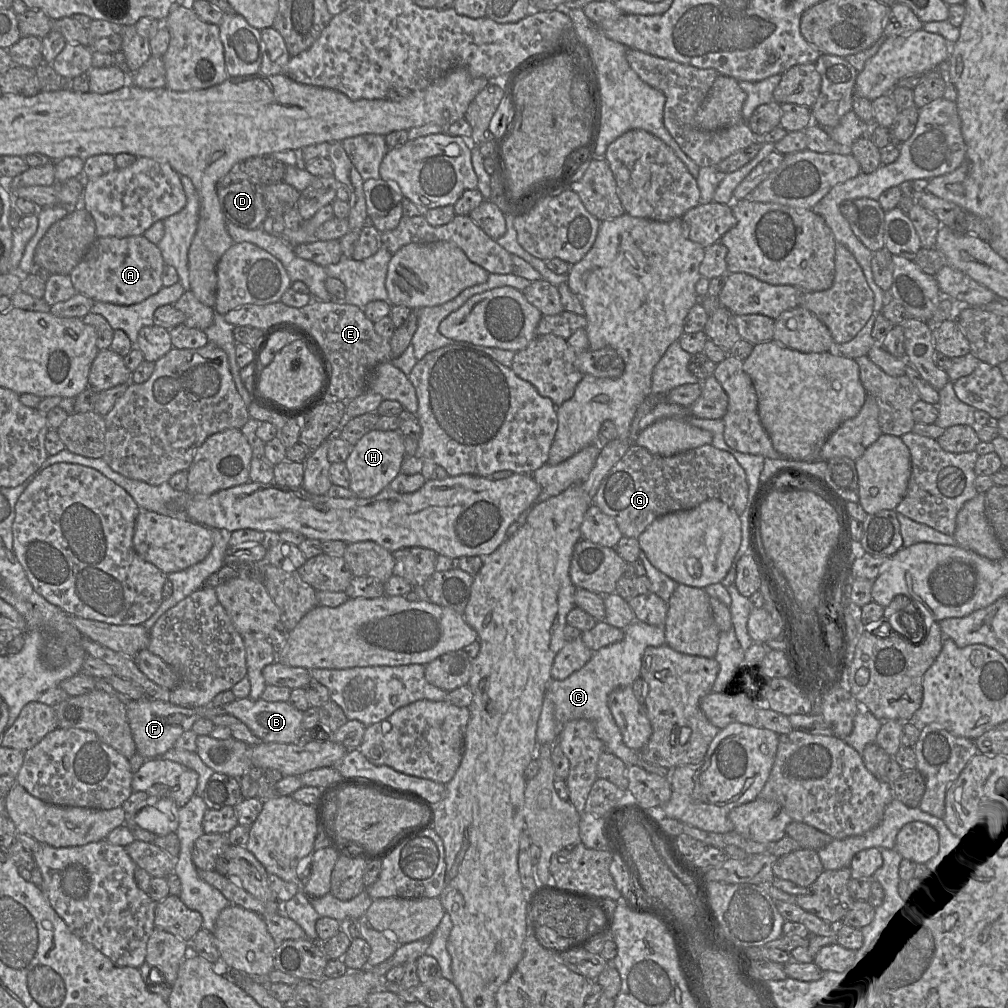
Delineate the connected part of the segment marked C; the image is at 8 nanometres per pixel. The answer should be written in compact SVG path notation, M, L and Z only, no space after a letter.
M633 621L630 625L628 625L624 629L624 637L621 641L613 643L613 644L608 645L608 646L605 646L603 648L600 648L598 651L593 652L590 660L585 665L583 665L580 669L578 669L577 671L570 674L565 679L562 679L562 680L554 680L553 679L553 680L551 680L546 687L545 696L548 697L554 704L554 716L555 716L555 719L556 719L556 721L557 721L557 723L560 727L563 726L568 721L575 720L575 719L590 720L594 724L597 737L603 742L603 744L605 746L605 751L610 752L611 754L620 758L626 764L626 766L637 765L638 767L644 769L647 772L655 773L655 774L659 774L659 775L665 775L666 777L668 777L668 781L669 781L670 770L643 761L640 758L640 755L639 755L638 751L632 750L624 744L621 731L620 731L619 727L617 726L617 724L616 724L616 722L615 722L615 720L614 720L614 718L611 714L611 711L608 707L608 696L614 689L619 688L619 687L623 687L623 686L632 686L633 682L637 678L640 677L641 660L642 660L642 656L643 656L643 653L644 653L645 649L649 646L658 647L658 646L662 646L664 644L666 644L666 640L665 640L665 634L664 634L664 627L663 626L655 626L655 625L649 625L649 624L640 622L640 621Z

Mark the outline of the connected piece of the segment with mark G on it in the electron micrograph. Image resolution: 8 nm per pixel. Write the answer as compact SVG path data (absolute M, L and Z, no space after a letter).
M633 444L603 478L592 504L615 519L623 536L638 538L656 518L675 511L692 509L706 500L721 500L738 515L742 515L748 505L748 492L746 473L734 456L711 444L673 456L655 455Z

